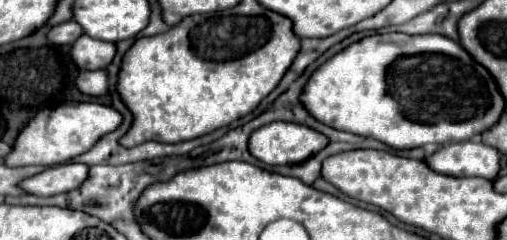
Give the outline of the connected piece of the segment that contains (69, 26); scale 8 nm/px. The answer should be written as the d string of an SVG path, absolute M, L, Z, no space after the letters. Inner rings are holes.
M66 21L62 25L56 25L48 33L48 41L52 45L72 45L80 35L84 35L82 27L76 21Z

